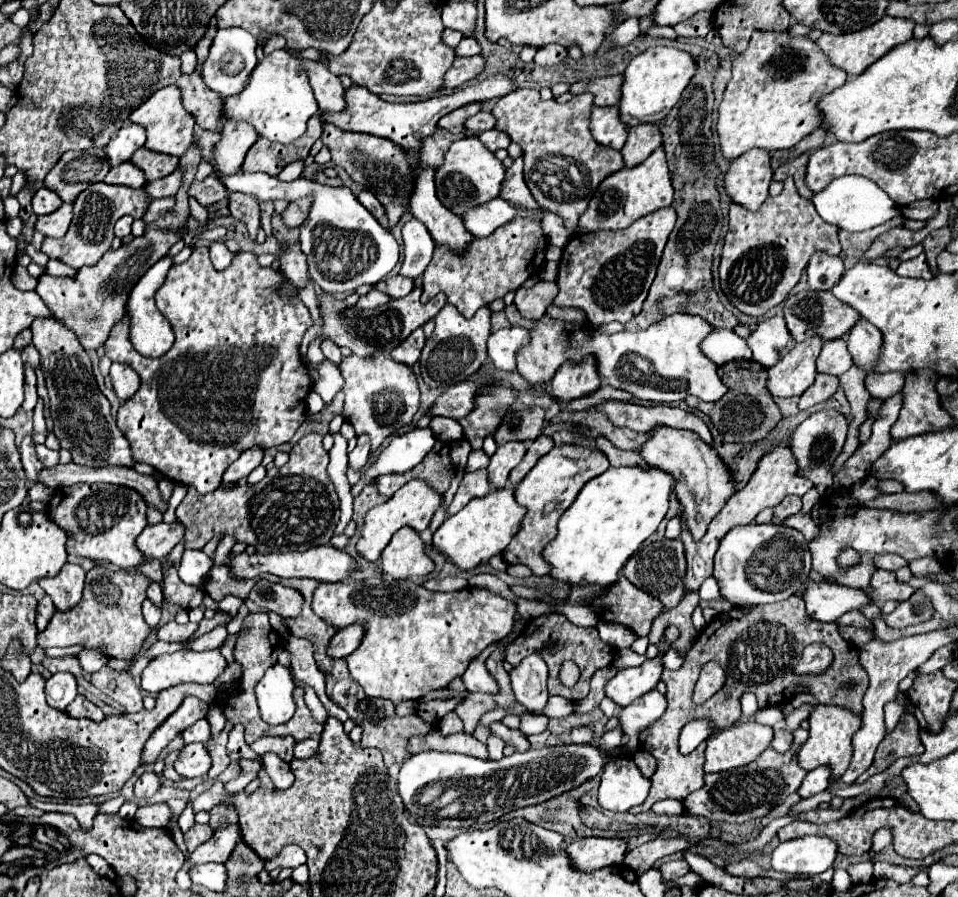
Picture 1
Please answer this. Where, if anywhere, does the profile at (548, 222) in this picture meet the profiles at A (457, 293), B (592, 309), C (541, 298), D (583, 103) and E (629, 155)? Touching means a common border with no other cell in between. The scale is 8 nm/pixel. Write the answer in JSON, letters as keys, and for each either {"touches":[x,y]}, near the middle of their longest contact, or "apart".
{"A":{"touches":[542,229]},"B":{"touches":[568,240]},"C":"apart","D":{"touches":[561,219]},"E":"apart"}

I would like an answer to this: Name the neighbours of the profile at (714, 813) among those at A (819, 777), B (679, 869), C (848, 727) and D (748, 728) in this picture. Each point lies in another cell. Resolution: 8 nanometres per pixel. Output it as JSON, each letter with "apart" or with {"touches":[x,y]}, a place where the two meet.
{"A":{"touches":[801,781]},"B":"apart","C":{"touches":[798,751]},"D":{"touches":[740,765]}}

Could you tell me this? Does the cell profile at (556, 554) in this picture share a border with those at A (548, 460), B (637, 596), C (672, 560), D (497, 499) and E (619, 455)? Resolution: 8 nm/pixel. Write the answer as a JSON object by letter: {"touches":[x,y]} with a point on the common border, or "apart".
{"A":{"touches":[561,516]},"B":{"touches":[613,582]},"C":{"touches":[631,556]},"D":"apart","E":{"touches":[630,466]}}

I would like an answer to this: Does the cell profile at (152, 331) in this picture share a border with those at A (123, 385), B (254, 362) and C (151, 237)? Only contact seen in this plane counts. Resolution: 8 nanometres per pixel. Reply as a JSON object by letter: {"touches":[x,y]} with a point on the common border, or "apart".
{"A":"apart","B":{"touches":[165,319]},"C":{"touches":[137,281]}}

